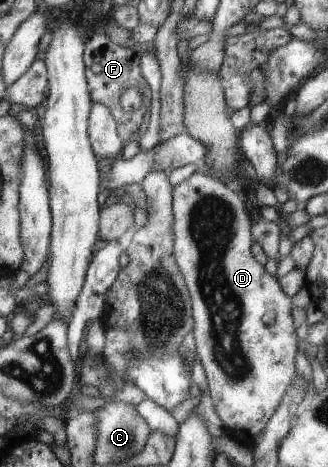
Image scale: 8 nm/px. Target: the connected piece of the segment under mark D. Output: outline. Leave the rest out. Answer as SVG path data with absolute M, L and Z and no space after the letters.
M193 173L180 181L178 185L171 187L171 211L174 213L174 257L175 263L179 267L179 271L183 273L183 279L186 281L188 292L191 295L191 315L195 317L195 327L192 329L192 337L196 343L196 353L206 375L206 383L210 392L212 406L224 428L228 425L238 425L238 427L262 427L267 426L271 420L270 415L275 414L276 407L283 399L284 391L290 386L294 378L294 353L298 349L296 343L296 333L294 333L294 325L292 325L292 317L290 317L290 297L282 292L278 285L277 278L269 275L262 264L250 253L250 221L248 215L244 211L242 201L238 199L238 191L235 188L222 184L217 179L212 179L208 175L198 175Z

